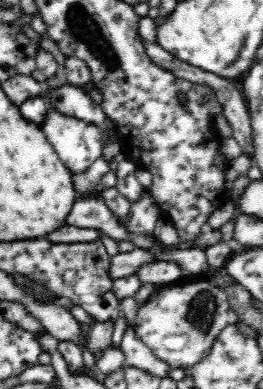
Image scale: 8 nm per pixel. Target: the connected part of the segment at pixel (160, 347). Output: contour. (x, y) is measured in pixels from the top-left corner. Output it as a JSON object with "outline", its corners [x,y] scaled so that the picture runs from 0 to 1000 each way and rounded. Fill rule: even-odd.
{"outline":[[[707,717],[616,740],[548,784],[525,792],[506,843],[597,920],[627,928],[650,949],[711,954],[772,925],[810,889],[810,874],[840,848],[882,828],[871,769],[852,746],[783,717],[738,725]]]}

